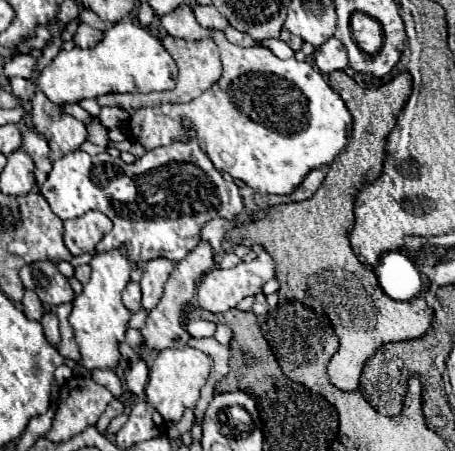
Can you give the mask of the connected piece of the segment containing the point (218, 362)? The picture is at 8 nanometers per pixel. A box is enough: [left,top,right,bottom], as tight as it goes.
[187,337,229,421]

